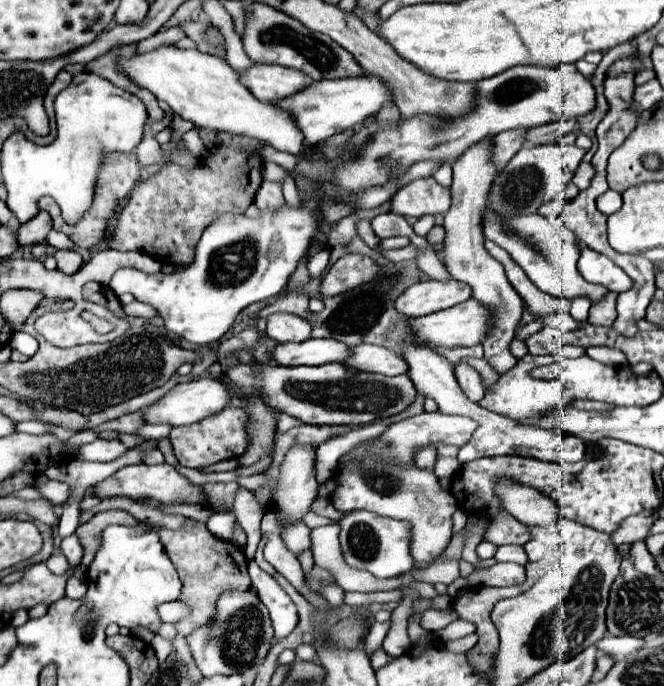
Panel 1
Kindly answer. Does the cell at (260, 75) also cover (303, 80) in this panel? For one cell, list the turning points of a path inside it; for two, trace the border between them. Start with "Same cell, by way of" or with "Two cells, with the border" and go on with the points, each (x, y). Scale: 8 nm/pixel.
Same cell, by way of (282, 79)

